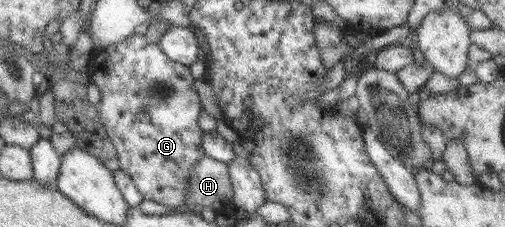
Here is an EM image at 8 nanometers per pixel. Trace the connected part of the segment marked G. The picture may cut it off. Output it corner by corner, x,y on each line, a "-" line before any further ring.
144,34
129,35
124,41
118,42
112,46
107,46
104,51
93,53
89,65
86,66
85,74
87,75
88,83
94,84
100,90
100,101
94,107
94,113
100,120
104,133
109,137
112,145
115,147
117,160
119,161
119,169
128,174
136,190
142,196
142,200
152,201
162,204
171,209
181,209
184,202
184,195
188,193
187,179
191,165
204,157
204,152
201,146
201,133
203,132
198,125
198,116
202,111
198,94
194,90
194,78
190,75
189,69
181,64
168,59
164,53
160,51
155,43
148,43

